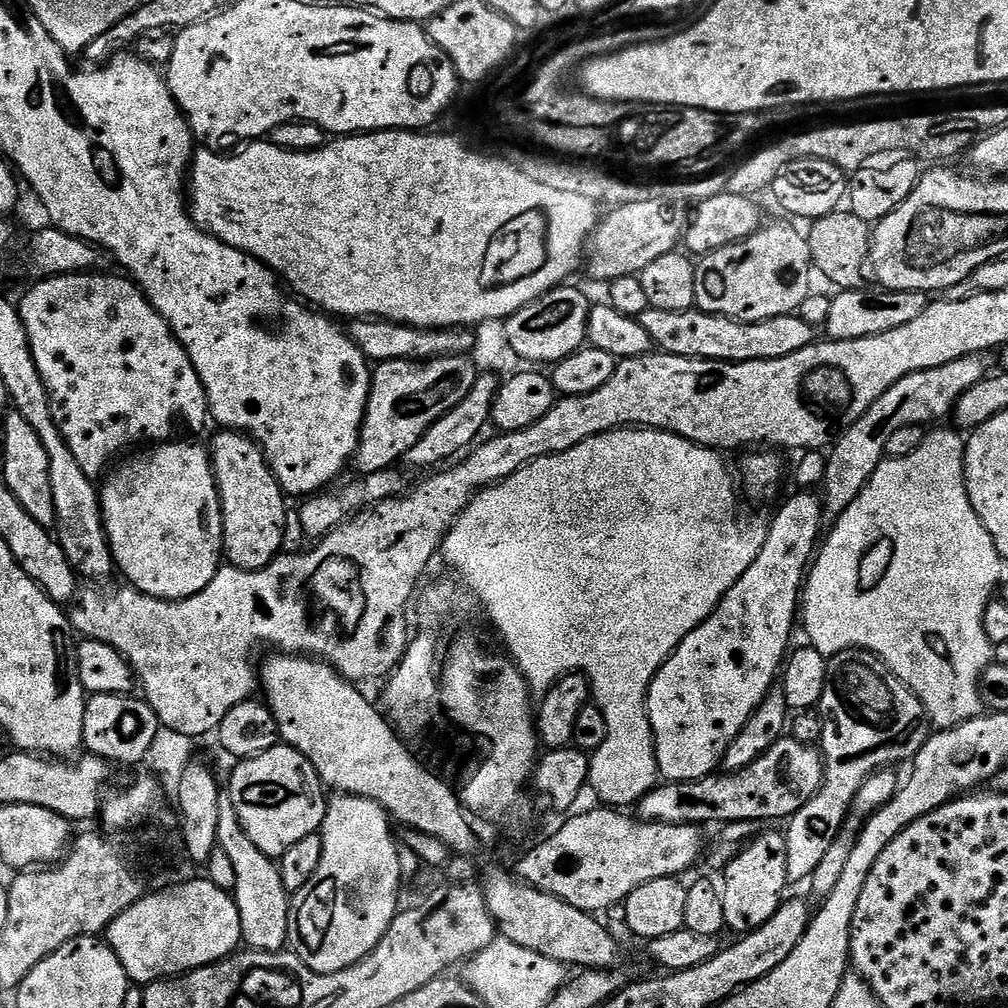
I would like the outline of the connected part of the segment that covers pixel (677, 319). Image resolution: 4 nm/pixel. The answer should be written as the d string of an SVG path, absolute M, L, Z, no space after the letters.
M648 307L638 319L642 326L646 326L646 334L650 334L653 345L659 351L666 352L670 356L685 356L691 360L724 360L728 364L741 364L751 360L773 360L774 358L786 358L786 354L794 354L814 343L813 328L798 314L779 316L753 324L742 324L738 320L715 316L699 310L675 312Z

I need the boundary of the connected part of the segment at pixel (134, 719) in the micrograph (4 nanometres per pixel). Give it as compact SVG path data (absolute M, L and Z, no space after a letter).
M97 692L87 697L84 706L84 748L91 755L116 764L144 762L147 750L154 743L155 735L162 727L147 700L132 694L102 694Z

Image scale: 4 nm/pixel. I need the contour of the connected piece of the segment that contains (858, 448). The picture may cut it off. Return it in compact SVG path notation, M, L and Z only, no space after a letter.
M983 355L958 358L954 362L946 362L946 366L938 366L930 370L922 370L894 382L854 426L841 432L838 439L831 445L827 453L828 465L826 478L822 485L822 503L824 505L824 519L834 522L862 494L866 482L878 470L878 466L886 459L886 441L902 426L929 426L943 416L953 415L958 398L970 390L980 380L989 375L990 369Z

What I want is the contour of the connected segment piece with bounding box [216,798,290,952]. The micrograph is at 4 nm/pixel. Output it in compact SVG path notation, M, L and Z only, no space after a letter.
M228 798L220 801L216 843L219 848L226 850L226 854L230 854L230 862L234 862L234 871L238 873L234 897L238 914L241 915L243 943L254 952L285 951L288 944L290 893L282 886L280 865L273 857L262 854L262 850L258 850L254 842L250 842L250 834L246 834L231 799Z

